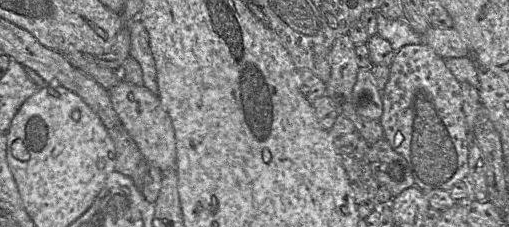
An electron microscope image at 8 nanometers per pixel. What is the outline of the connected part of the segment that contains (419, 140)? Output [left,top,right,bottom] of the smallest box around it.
[379,42,473,191]

